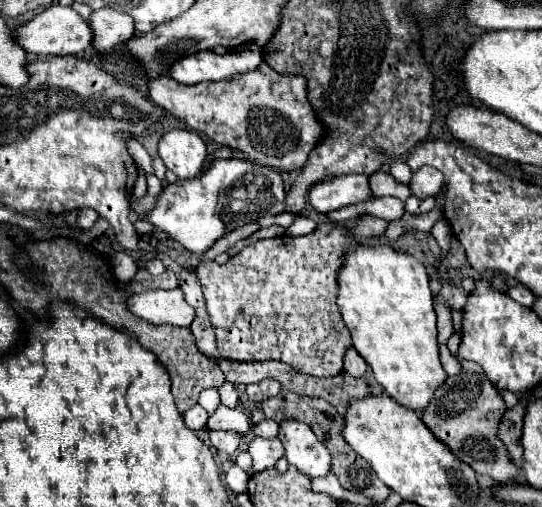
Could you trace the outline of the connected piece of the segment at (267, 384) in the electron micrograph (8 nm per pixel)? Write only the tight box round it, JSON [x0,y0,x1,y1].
[246,378,280,402]

